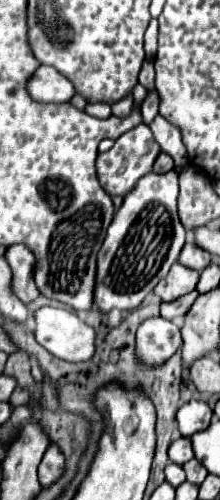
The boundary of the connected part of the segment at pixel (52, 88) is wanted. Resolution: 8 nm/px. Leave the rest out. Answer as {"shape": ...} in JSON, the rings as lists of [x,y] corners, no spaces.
{"shape":[[[41,66],[29,80],[29,94],[37,102],[69,102],[75,94],[73,84],[51,66]]]}

